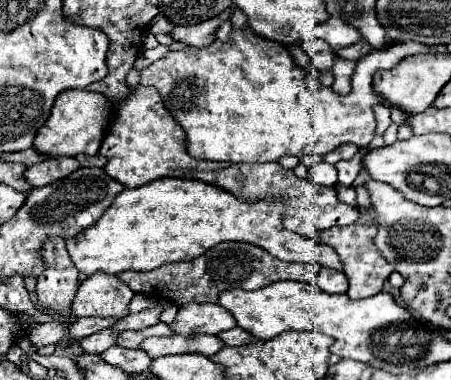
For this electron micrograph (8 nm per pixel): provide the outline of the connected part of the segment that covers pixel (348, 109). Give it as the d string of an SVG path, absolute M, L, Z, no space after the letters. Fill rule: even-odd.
M238 28L238 34L232 32L230 40L228 42L220 42L220 40L214 40L212 44L204 46L204 48L186 48L186 50L178 50L178 52L168 52L164 58L156 60L154 64L150 64L148 68L144 68L140 72L140 84L142 86L154 86L158 90L158 94L162 96L164 100L164 106L166 110L172 114L172 118L186 130L188 134L188 152L190 156L198 158L198 160L214 160L214 162L276 162L278 158L282 156L296 156L296 158L302 158L306 154L318 154L318 156L324 156L326 152L332 152L334 148L342 146L342 144L354 144L358 148L366 148L370 144L370 140L374 138L374 130L376 130L376 118L374 118L374 112L372 112L372 106L378 104L376 102L376 96L374 96L374 90L370 86L372 82L372 76L374 72L378 72L380 68L392 68L394 64L398 64L404 56L408 54L416 54L416 52L422 52L422 44L418 42L404 42L404 44L394 44L390 46L388 50L380 52L380 50L374 50L370 54L366 54L366 58L362 58L358 64L356 64L356 70L354 70L354 78L352 78L352 92L342 96L342 94L336 94L332 88L326 88L318 82L316 76L308 74L306 70L302 70L300 66L294 64L290 52L286 46L274 42L274 40L268 40L268 38L262 38L258 36L254 30L250 28Z

